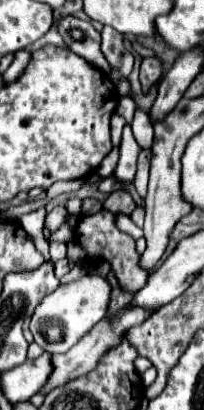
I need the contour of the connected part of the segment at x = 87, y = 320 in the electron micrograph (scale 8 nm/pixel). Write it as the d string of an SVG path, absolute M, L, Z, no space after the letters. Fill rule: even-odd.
M85 275L83 279L79 281L73 281L65 287L57 287L53 293L49 293L41 303L39 307L35 309L33 317L31 317L31 333L35 337L35 343L41 345L47 353L67 353L85 333L89 333L89 329L101 321L101 317L105 317L107 313L107 305L109 305L109 293L111 293L111 287L109 283L99 277L99 275ZM43 321L57 321L61 327L63 327L63 335L61 335L61 341L57 343L49 343L43 333L39 331L39 325Z

